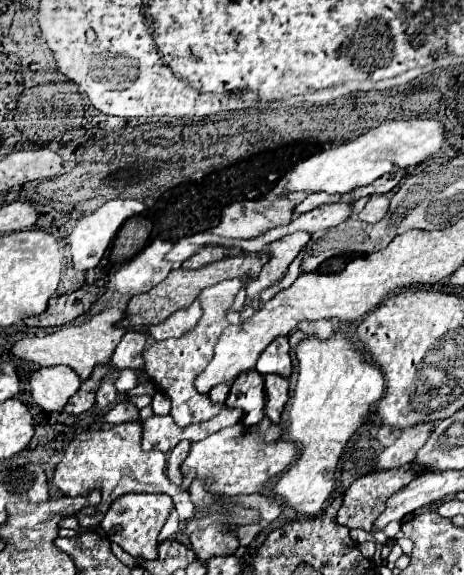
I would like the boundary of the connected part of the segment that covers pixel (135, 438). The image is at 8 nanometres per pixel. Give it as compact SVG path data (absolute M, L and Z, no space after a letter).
M127 421L121 425L105 427L105 429L89 429L79 433L67 447L65 457L57 465L53 473L55 485L63 491L63 495L85 495L89 489L99 487L101 489L101 503L97 507L87 507L77 513L77 521L83 527L99 525L101 519L105 517L105 511L109 505L119 497L129 491L139 491L139 493L167 493L179 511L179 527L175 533L175 539L187 547L187 523L195 517L195 507L189 501L189 493L181 493L179 487L171 485L167 475L165 475L165 453L161 451L143 451L141 449L141 435L143 427L141 421Z

